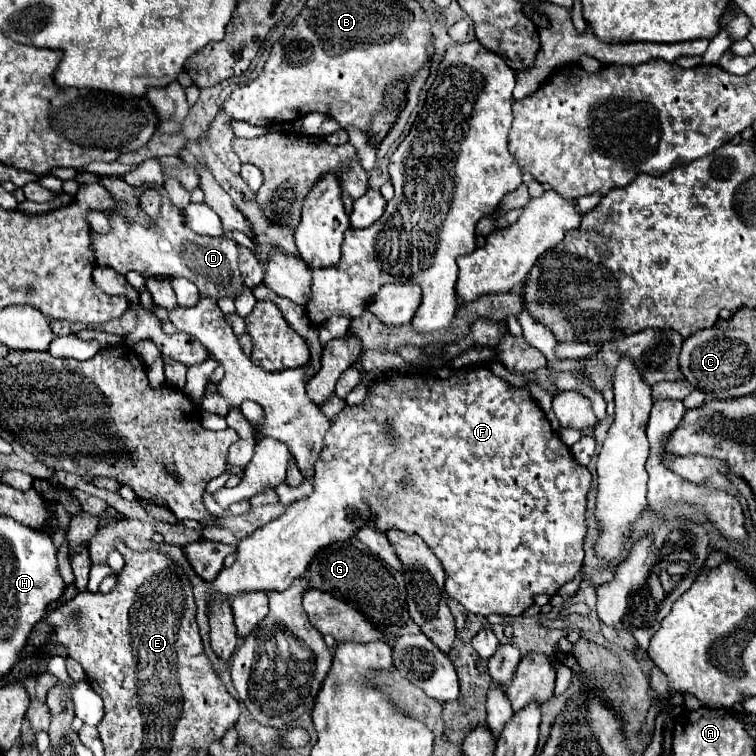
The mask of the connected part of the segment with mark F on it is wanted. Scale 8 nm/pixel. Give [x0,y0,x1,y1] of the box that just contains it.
[209,366,591,616]

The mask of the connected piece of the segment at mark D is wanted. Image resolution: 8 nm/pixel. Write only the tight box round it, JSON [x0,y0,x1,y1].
[91,178,243,302]

